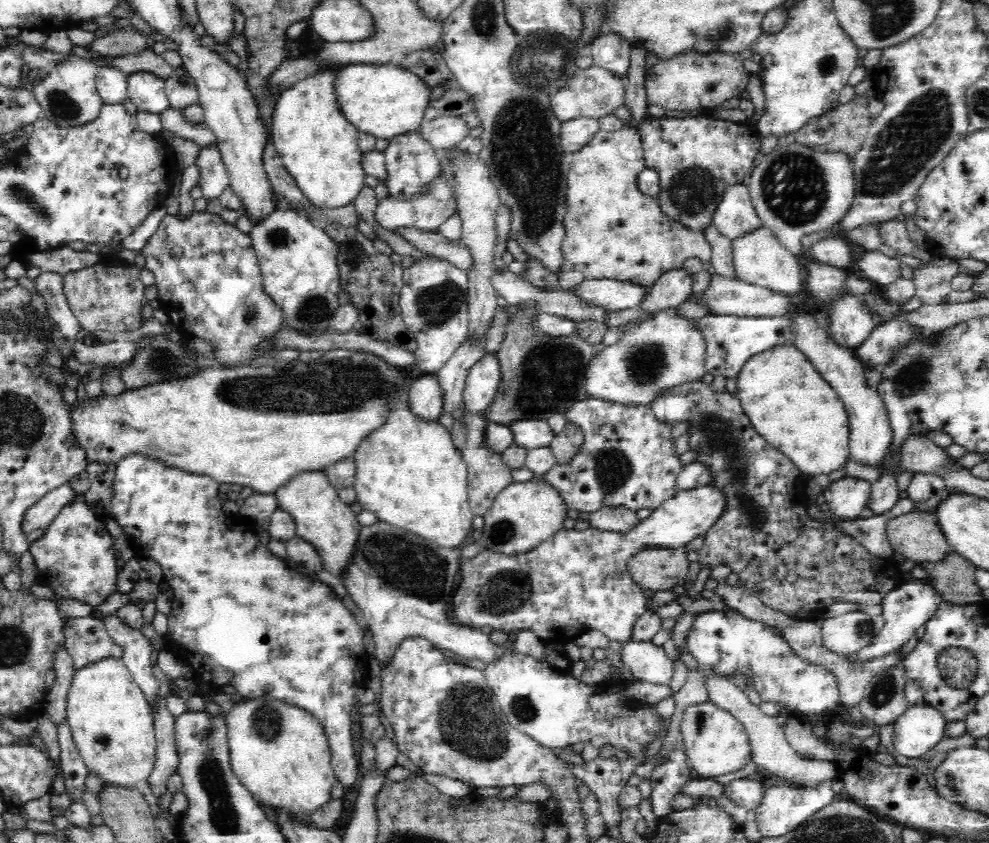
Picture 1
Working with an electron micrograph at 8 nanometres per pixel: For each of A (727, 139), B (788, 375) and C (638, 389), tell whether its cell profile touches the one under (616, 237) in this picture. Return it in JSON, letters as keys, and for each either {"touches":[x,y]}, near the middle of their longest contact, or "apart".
{"A":{"touches":[675,220]},"B":"apart","C":"apart"}

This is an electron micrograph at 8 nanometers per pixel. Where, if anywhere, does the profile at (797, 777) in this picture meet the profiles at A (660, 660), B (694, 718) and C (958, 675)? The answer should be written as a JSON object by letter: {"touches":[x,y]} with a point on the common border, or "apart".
{"A":"apart","B":{"touches":[739,721]},"C":"apart"}

